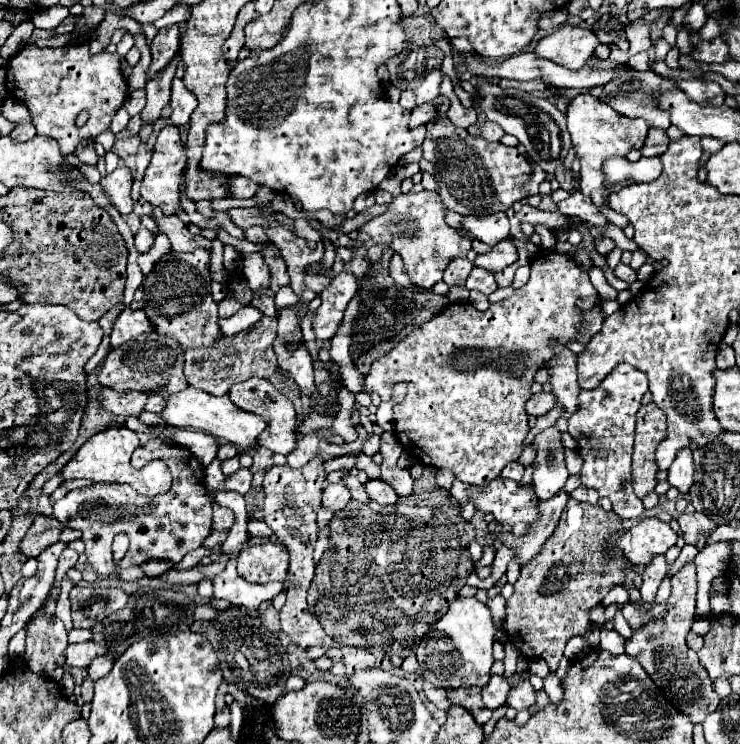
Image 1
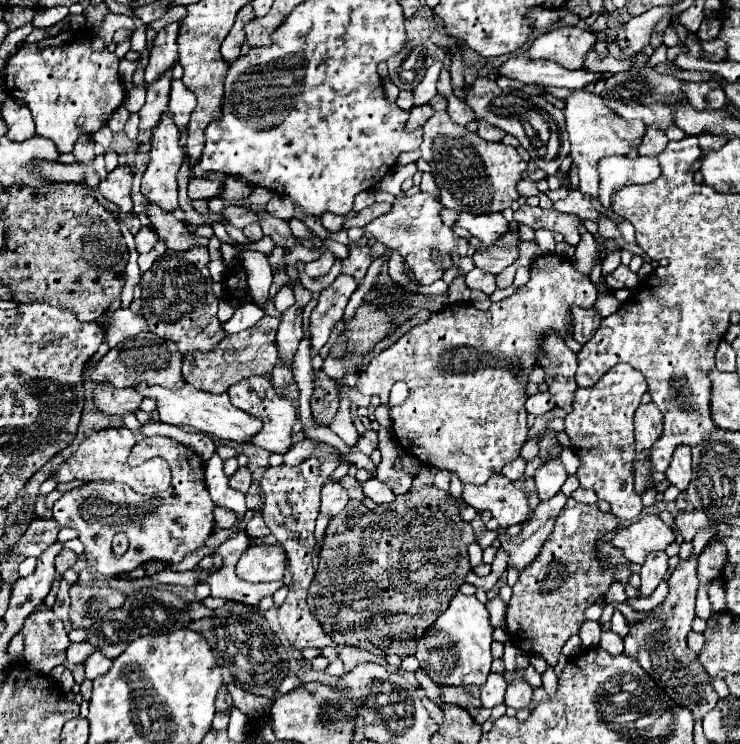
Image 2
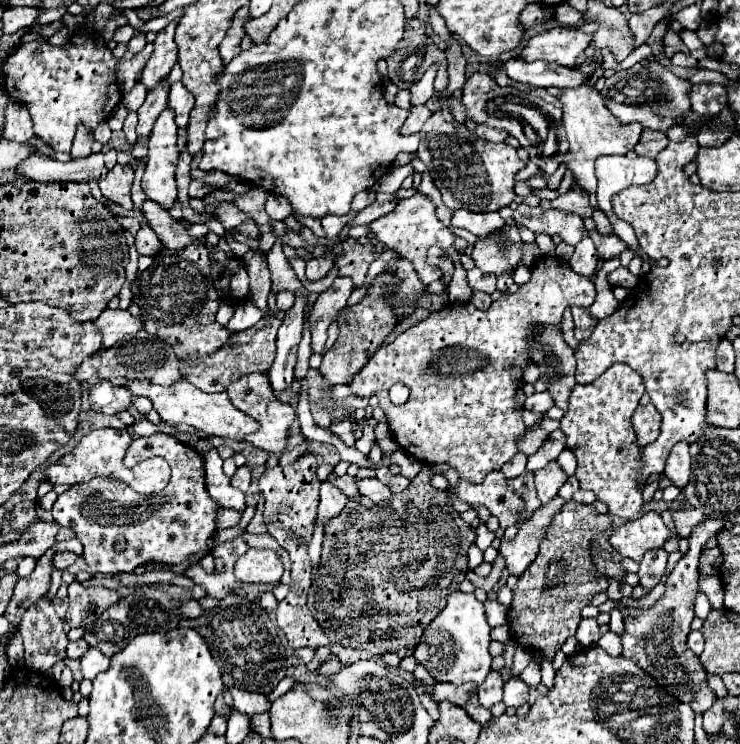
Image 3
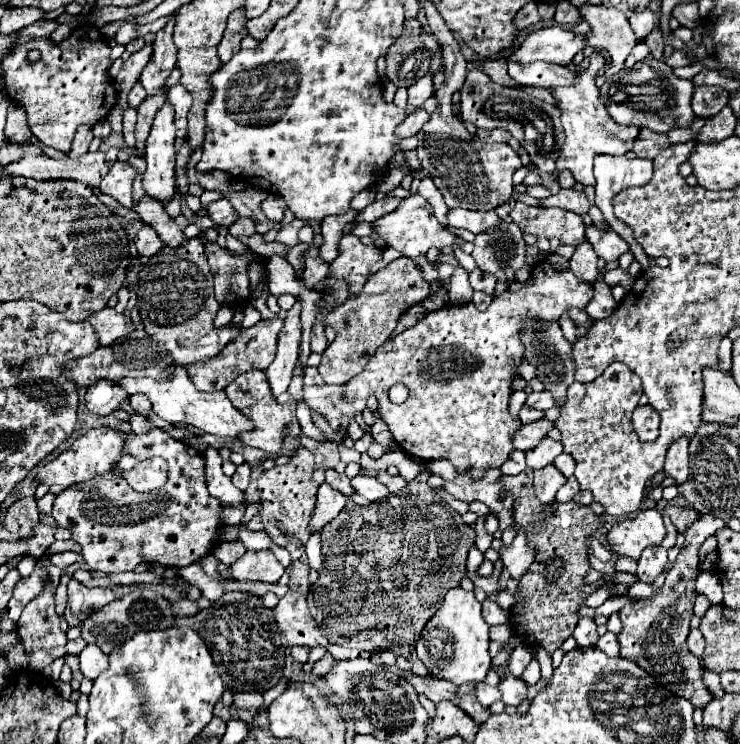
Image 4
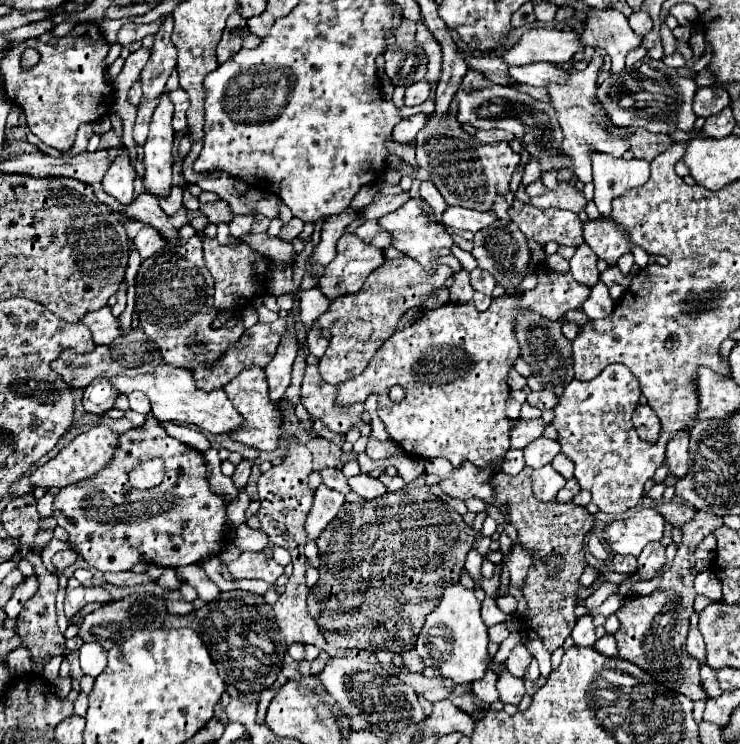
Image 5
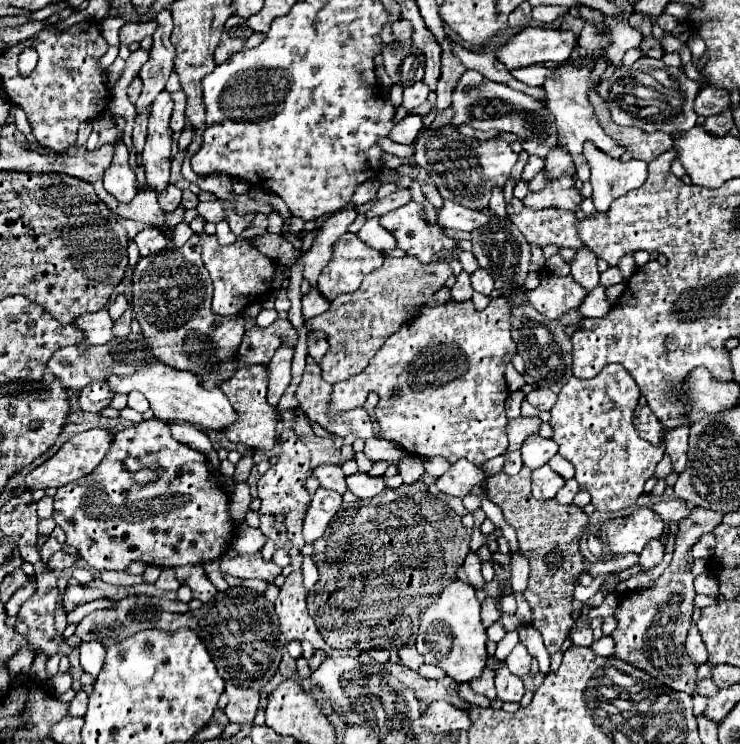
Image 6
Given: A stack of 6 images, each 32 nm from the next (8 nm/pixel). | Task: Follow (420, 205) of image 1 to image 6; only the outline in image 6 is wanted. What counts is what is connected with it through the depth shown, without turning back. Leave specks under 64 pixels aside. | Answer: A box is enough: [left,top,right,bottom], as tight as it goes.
[380,200,458,262]

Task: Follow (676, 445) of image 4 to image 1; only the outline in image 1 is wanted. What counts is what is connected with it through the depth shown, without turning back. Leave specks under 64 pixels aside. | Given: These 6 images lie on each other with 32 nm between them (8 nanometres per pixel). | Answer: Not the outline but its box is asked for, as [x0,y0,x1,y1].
[668,448,694,494]

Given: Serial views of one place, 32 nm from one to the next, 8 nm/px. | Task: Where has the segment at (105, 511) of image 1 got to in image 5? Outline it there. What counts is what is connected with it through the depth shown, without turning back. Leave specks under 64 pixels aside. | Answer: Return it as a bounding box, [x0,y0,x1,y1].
[54,418,228,572]

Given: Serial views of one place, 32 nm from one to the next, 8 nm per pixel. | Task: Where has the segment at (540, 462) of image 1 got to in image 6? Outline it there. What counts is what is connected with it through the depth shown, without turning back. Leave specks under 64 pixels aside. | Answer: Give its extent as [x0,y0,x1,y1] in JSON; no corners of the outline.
[532,466,566,498]

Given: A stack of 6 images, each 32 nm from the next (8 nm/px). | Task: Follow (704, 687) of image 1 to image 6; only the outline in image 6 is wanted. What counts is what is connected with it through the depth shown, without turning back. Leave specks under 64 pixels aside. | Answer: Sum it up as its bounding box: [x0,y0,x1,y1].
[612,508,722,694]

